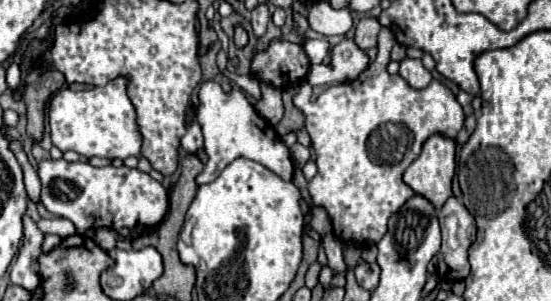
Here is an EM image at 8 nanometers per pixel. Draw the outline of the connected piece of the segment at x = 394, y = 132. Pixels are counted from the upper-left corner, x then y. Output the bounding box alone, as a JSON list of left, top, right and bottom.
[295,27,463,245]

